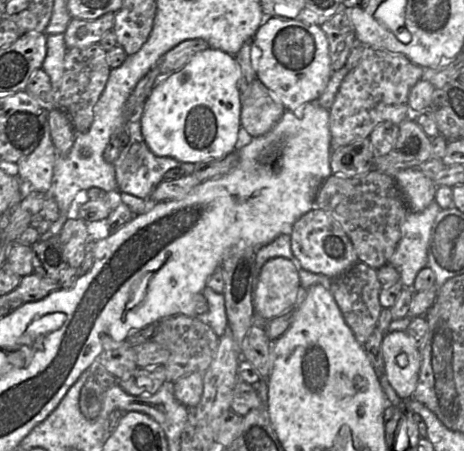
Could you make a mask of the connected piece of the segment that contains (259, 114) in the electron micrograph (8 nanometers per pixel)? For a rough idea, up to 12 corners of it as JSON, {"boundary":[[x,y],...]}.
{"boundary":[[256,77],[242,94],[241,127],[266,134],[285,108]]}

